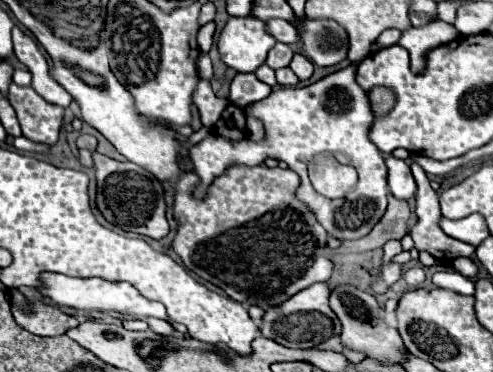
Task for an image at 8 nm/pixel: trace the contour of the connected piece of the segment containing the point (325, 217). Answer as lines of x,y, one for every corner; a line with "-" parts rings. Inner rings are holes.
347,66
339,72
333,72
319,82
313,82
303,88
273,88
273,92
253,102
245,108
247,116
255,116
265,124
265,138
261,142
211,142
209,136
203,138
189,150
195,172
201,178
197,186
197,196
203,196
207,184
225,172
227,164
245,164
257,166
267,158
283,160
287,166
299,174
301,184
297,188
297,198
315,214
317,222
327,230
329,236
337,240
357,240
371,232
371,228
381,220
387,208
387,166
383,154
369,140
369,128
373,124
373,112
369,106
367,94
355,82
355,66
-
317,154
333,154
337,162
345,166
355,166
359,174
357,192
353,198
369,200
329,200
317,194
307,178
307,162

